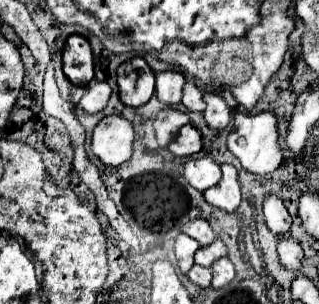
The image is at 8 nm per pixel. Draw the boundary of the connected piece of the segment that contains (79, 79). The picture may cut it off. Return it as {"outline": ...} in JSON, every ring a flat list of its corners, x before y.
{"outline":[[70,35,62,53,64,73,66,77,78,85,86,87,94,79,94,59,92,49,86,37,82,35]]}

